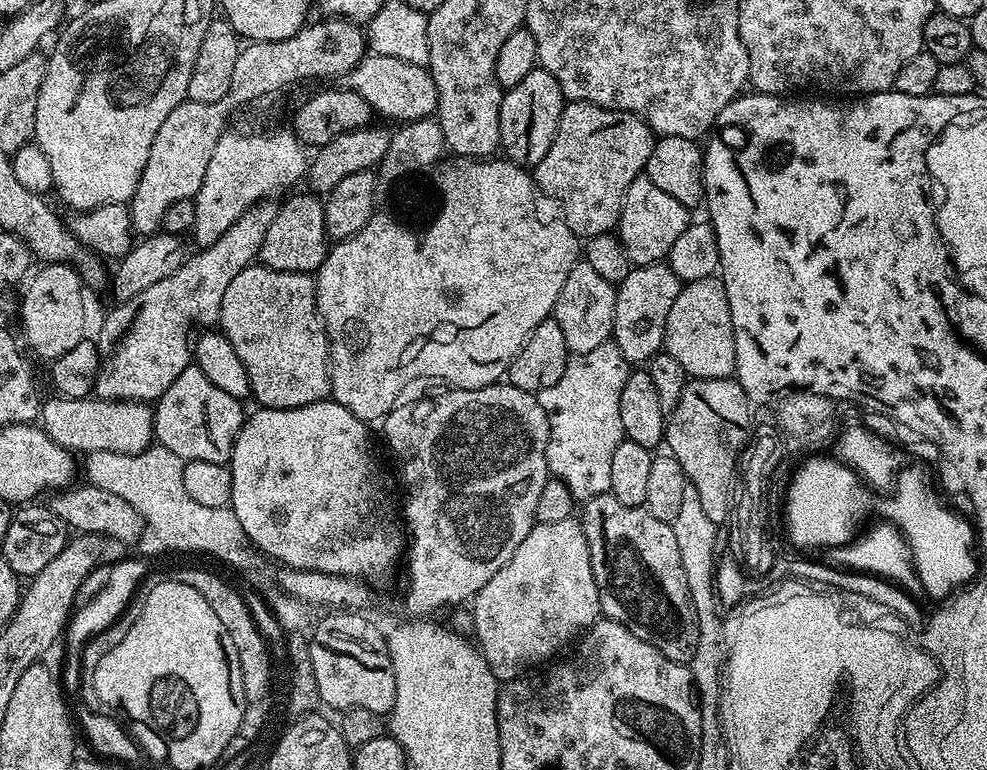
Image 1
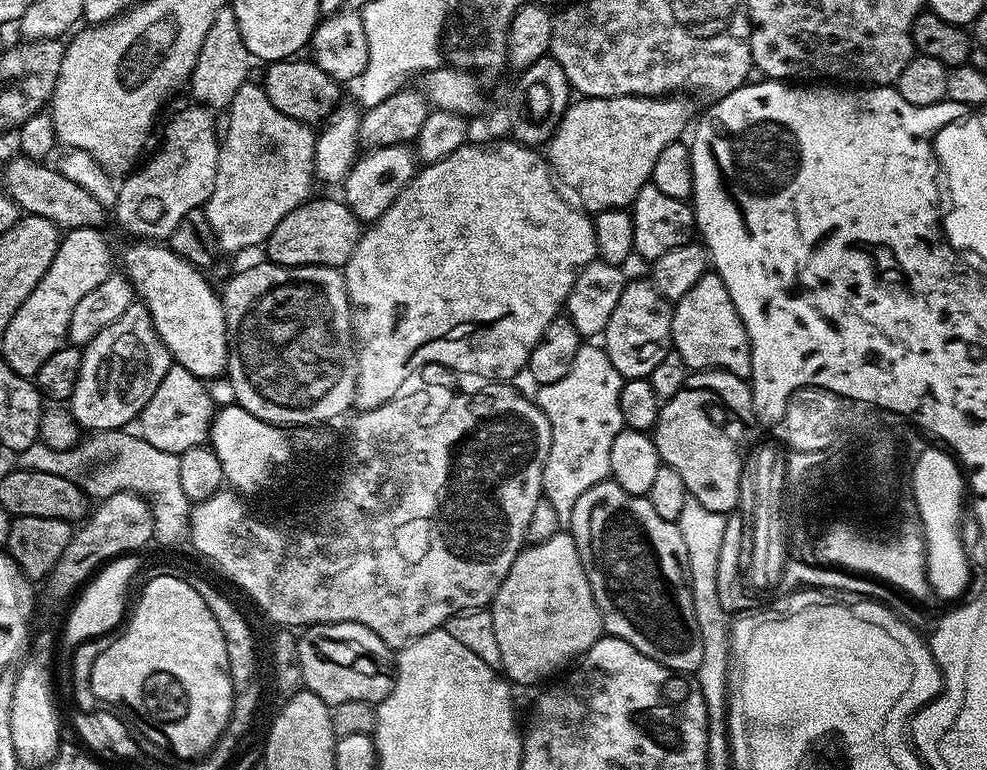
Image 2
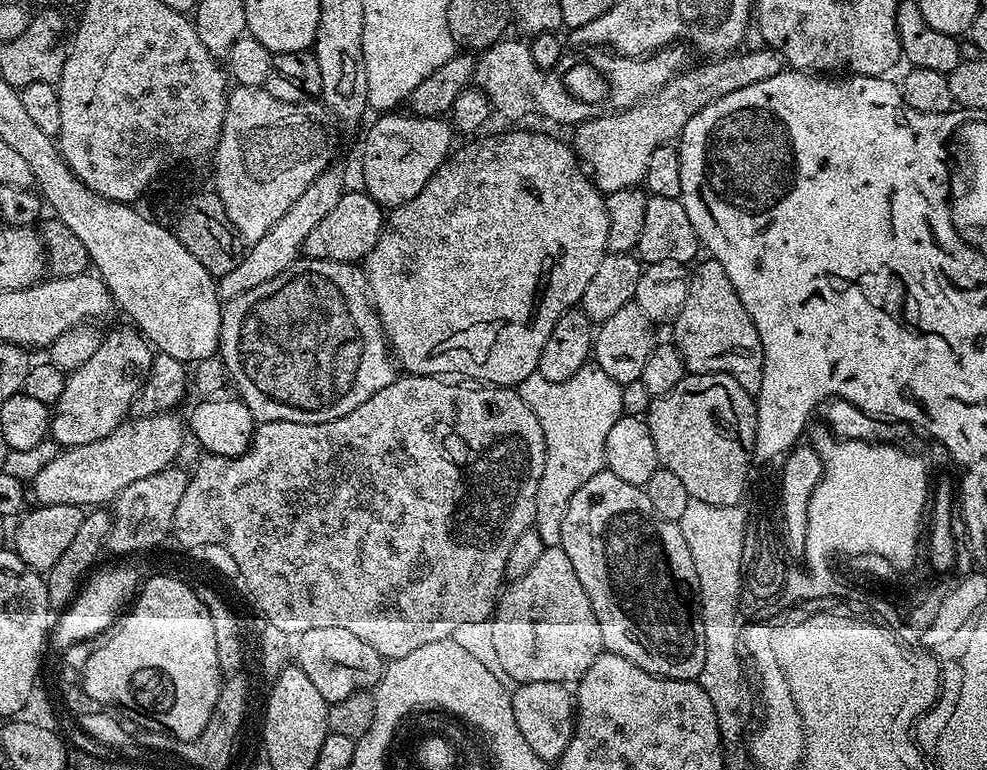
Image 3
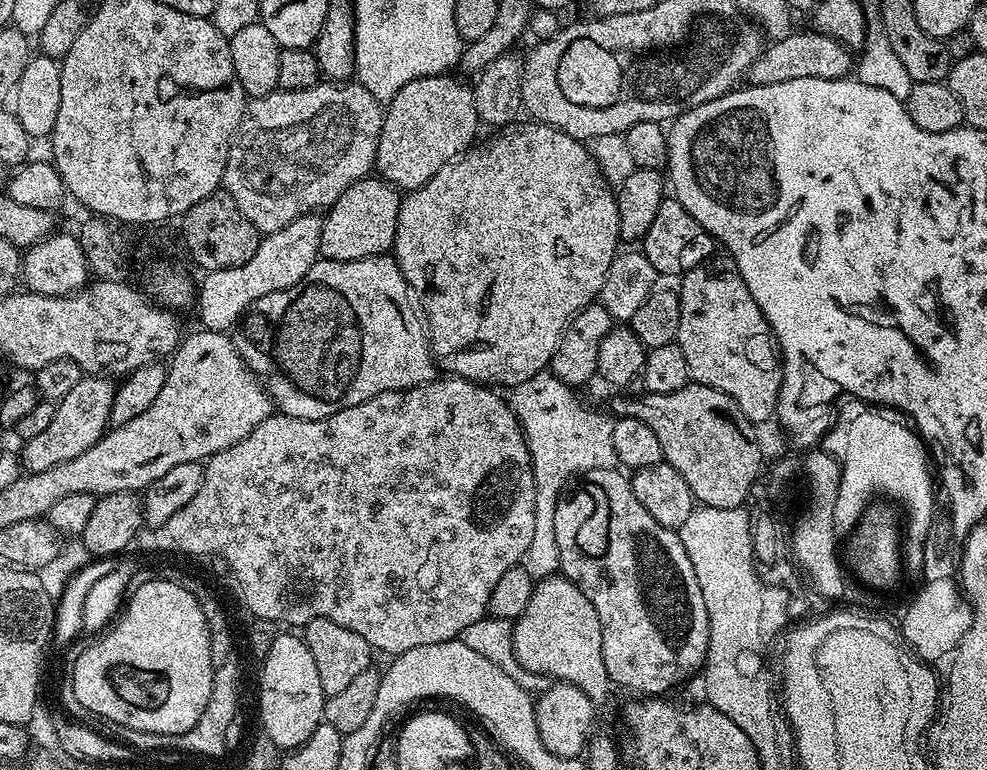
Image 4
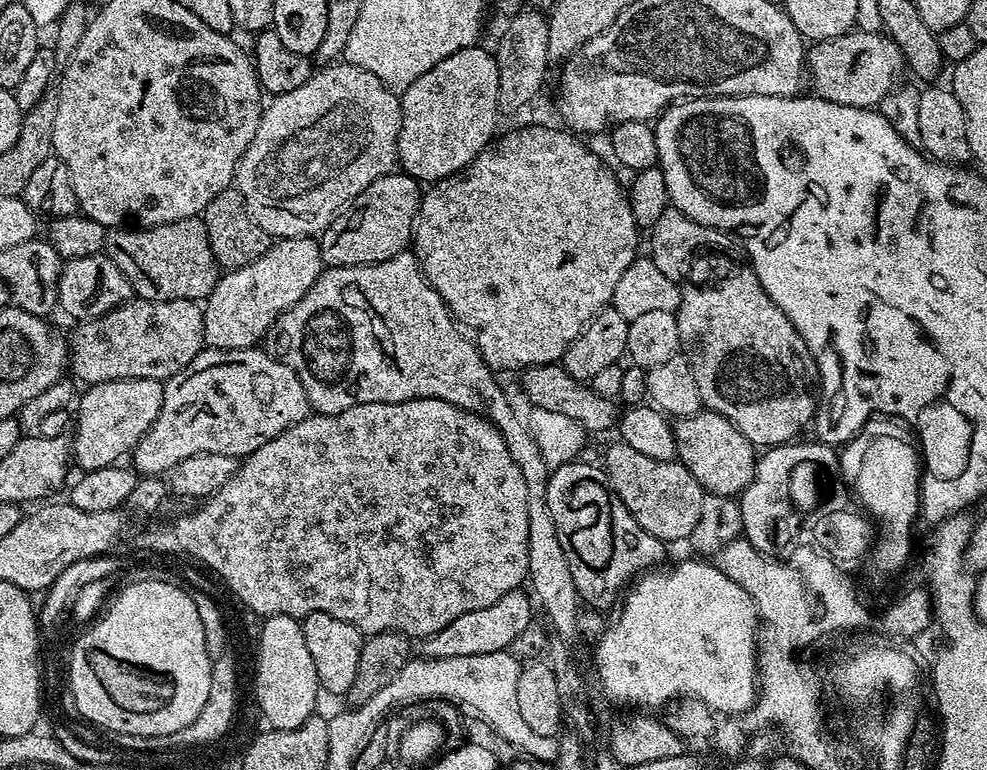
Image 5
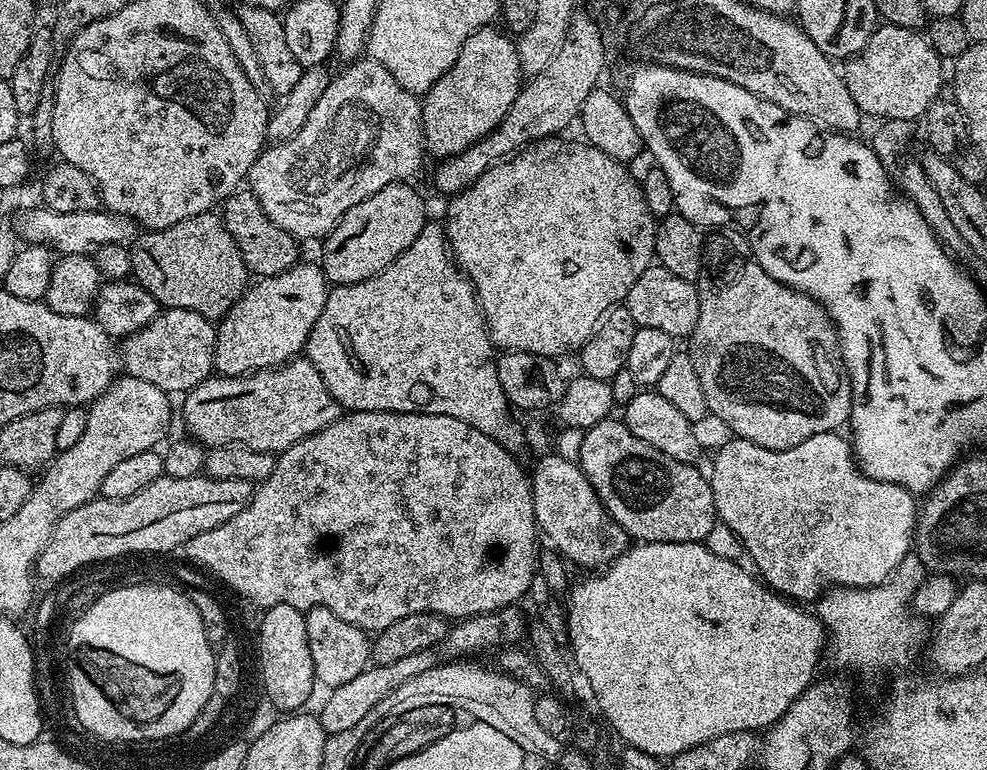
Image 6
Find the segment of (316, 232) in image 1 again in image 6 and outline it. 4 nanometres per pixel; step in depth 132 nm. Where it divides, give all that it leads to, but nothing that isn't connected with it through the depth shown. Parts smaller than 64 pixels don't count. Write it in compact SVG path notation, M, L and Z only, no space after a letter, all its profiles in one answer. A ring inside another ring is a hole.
M401 182L382 186L378 194L370 194L358 206L350 206L335 228L323 237L324 253L318 257L318 263L329 285L357 284L374 278L418 238L426 223L424 200L410 185Z

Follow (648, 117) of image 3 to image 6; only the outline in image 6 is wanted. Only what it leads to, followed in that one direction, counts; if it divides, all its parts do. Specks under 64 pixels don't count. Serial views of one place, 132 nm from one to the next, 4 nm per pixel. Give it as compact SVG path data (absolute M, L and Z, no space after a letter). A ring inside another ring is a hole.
M881 23L862 51L843 65L842 78L850 90L850 98L854 98L865 117L916 122L925 116L935 100L941 99L940 87L943 84L945 87L946 72L940 69L940 64L942 65L941 56L934 50L934 46L930 46L923 31Z

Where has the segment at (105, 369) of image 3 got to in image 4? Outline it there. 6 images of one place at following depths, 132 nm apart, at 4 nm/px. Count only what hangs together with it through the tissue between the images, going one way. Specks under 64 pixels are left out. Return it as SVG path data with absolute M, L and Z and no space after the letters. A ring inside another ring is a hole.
M85 378L56 404L54 419L42 434L23 441L22 464L28 472L42 472L86 454L109 431L117 385L108 378Z

